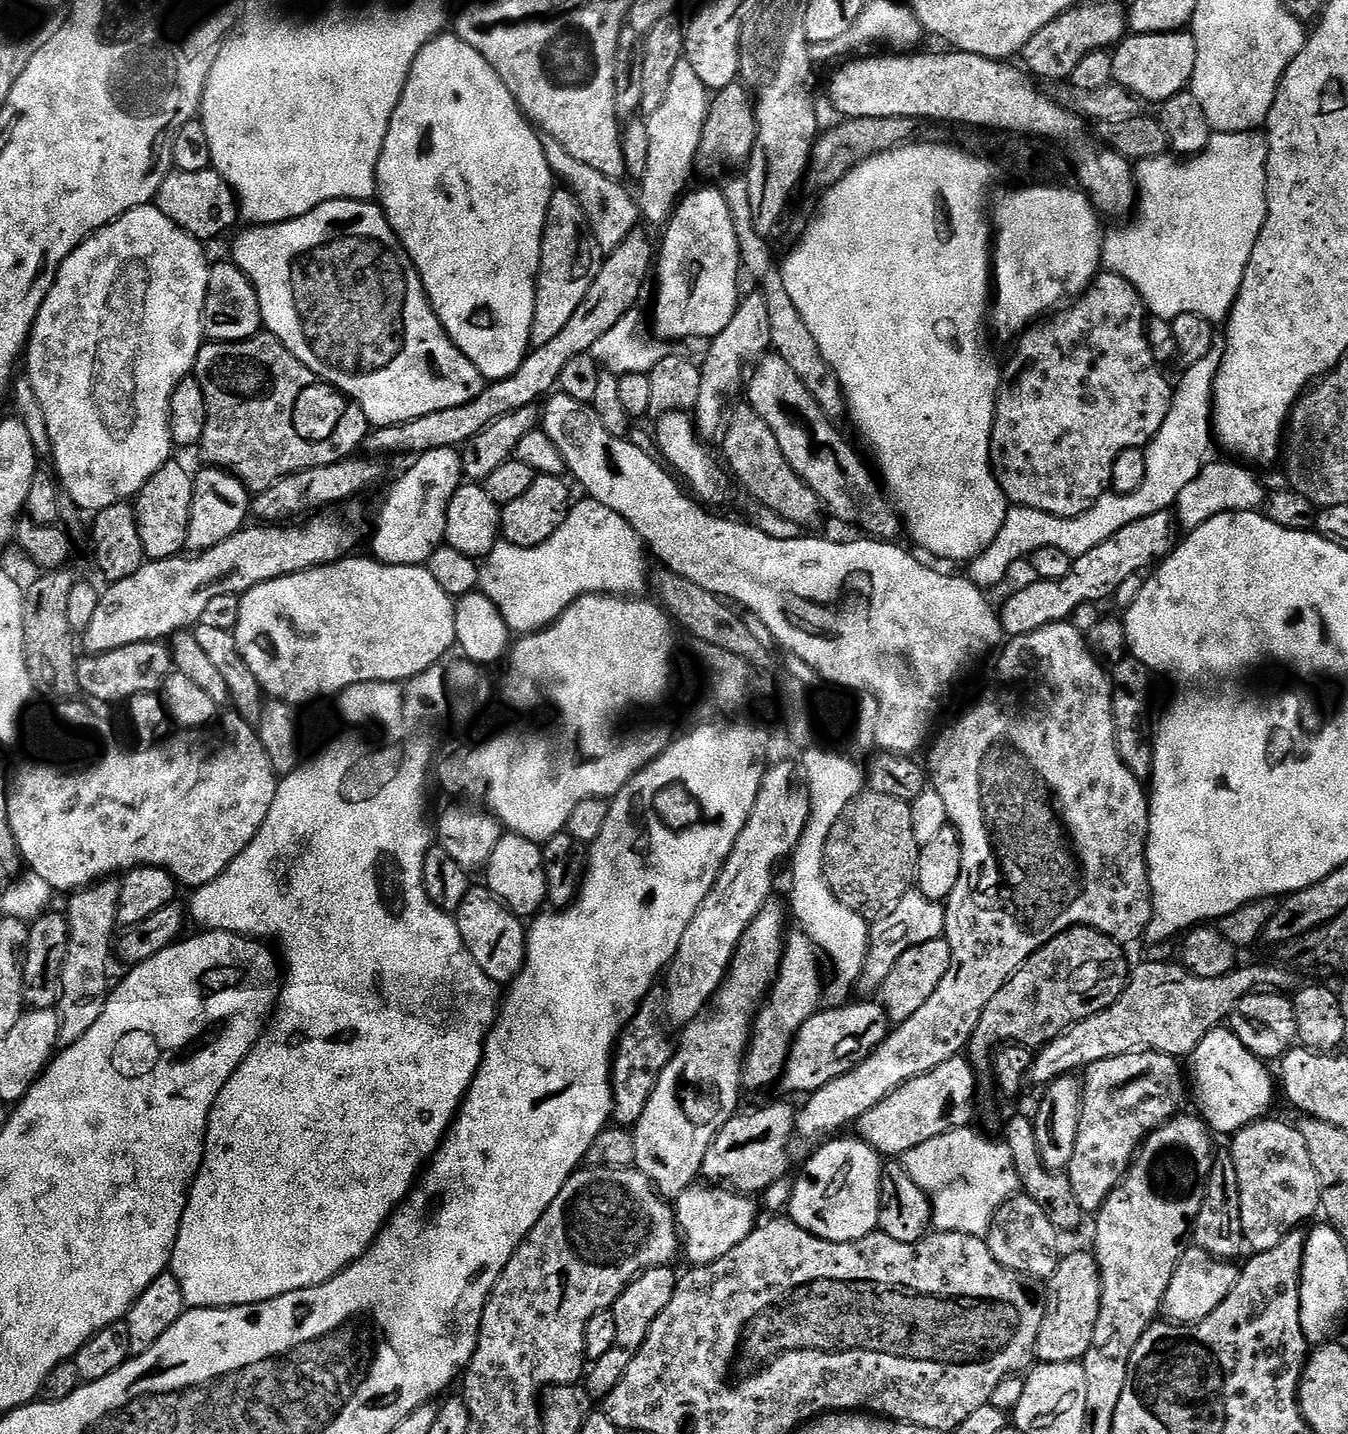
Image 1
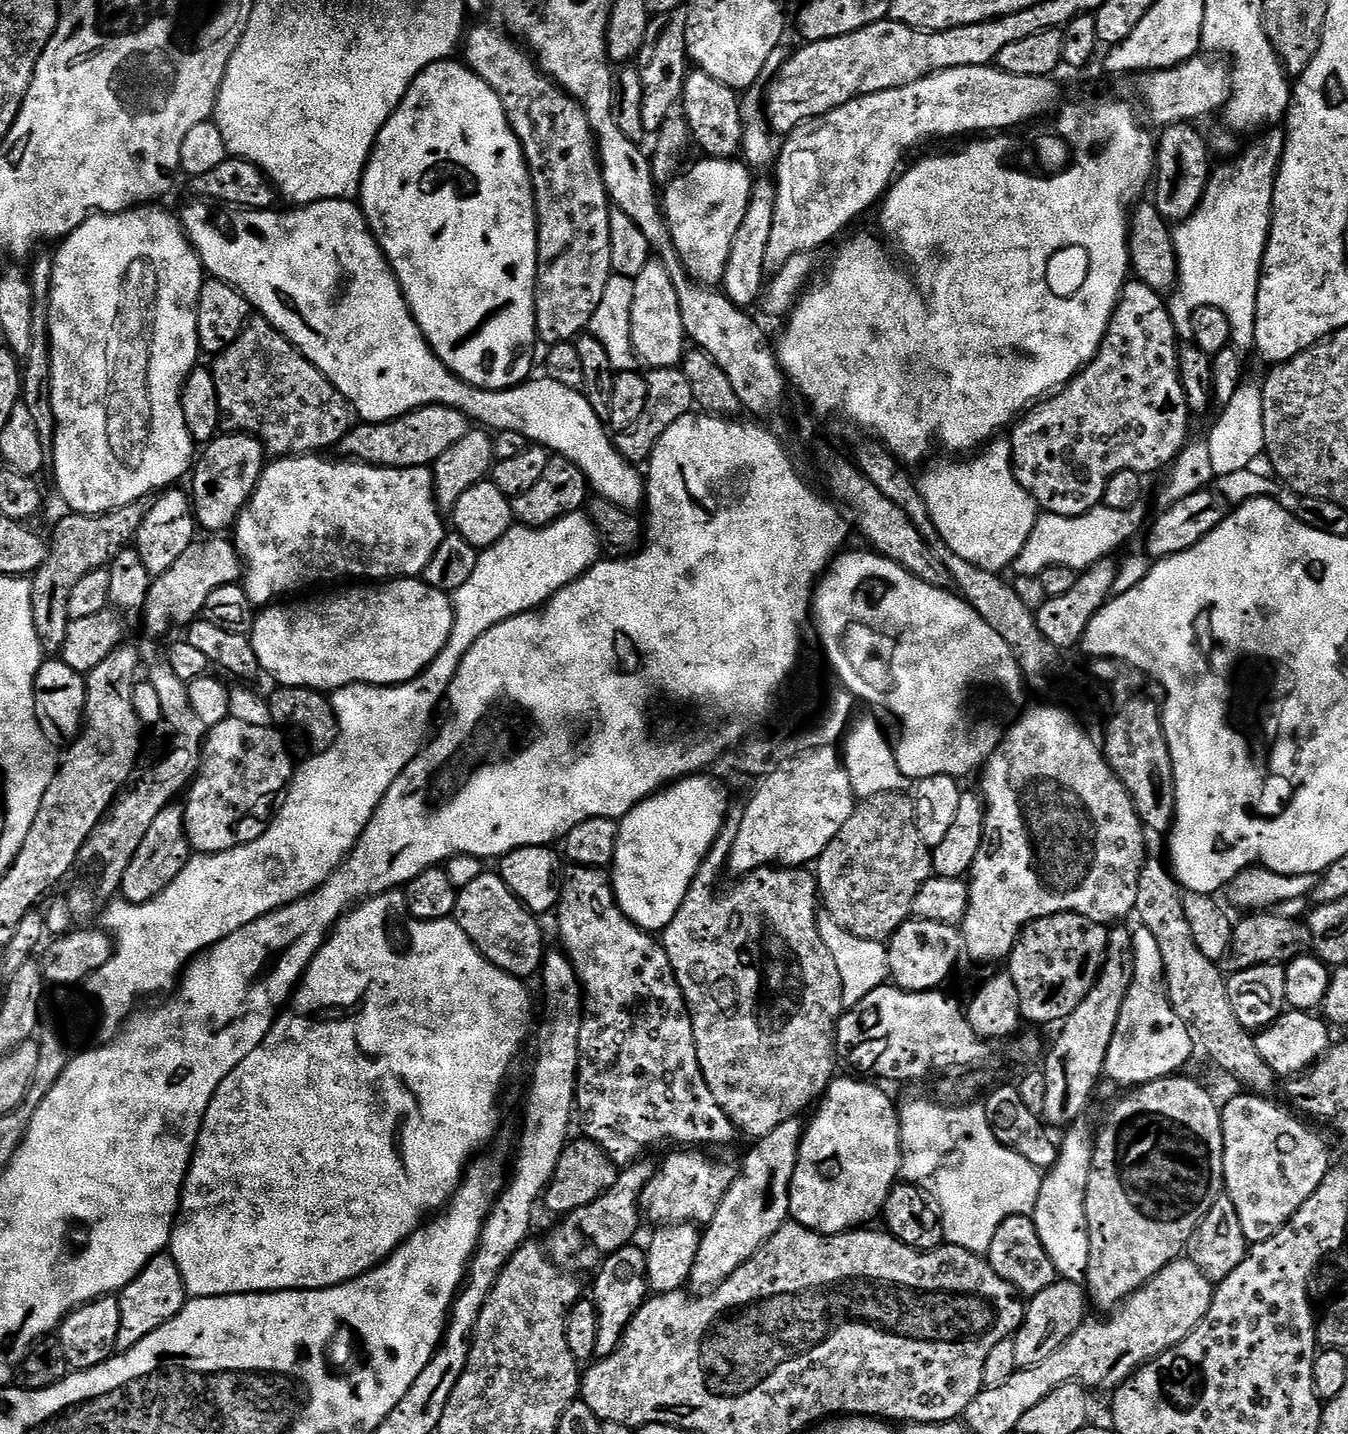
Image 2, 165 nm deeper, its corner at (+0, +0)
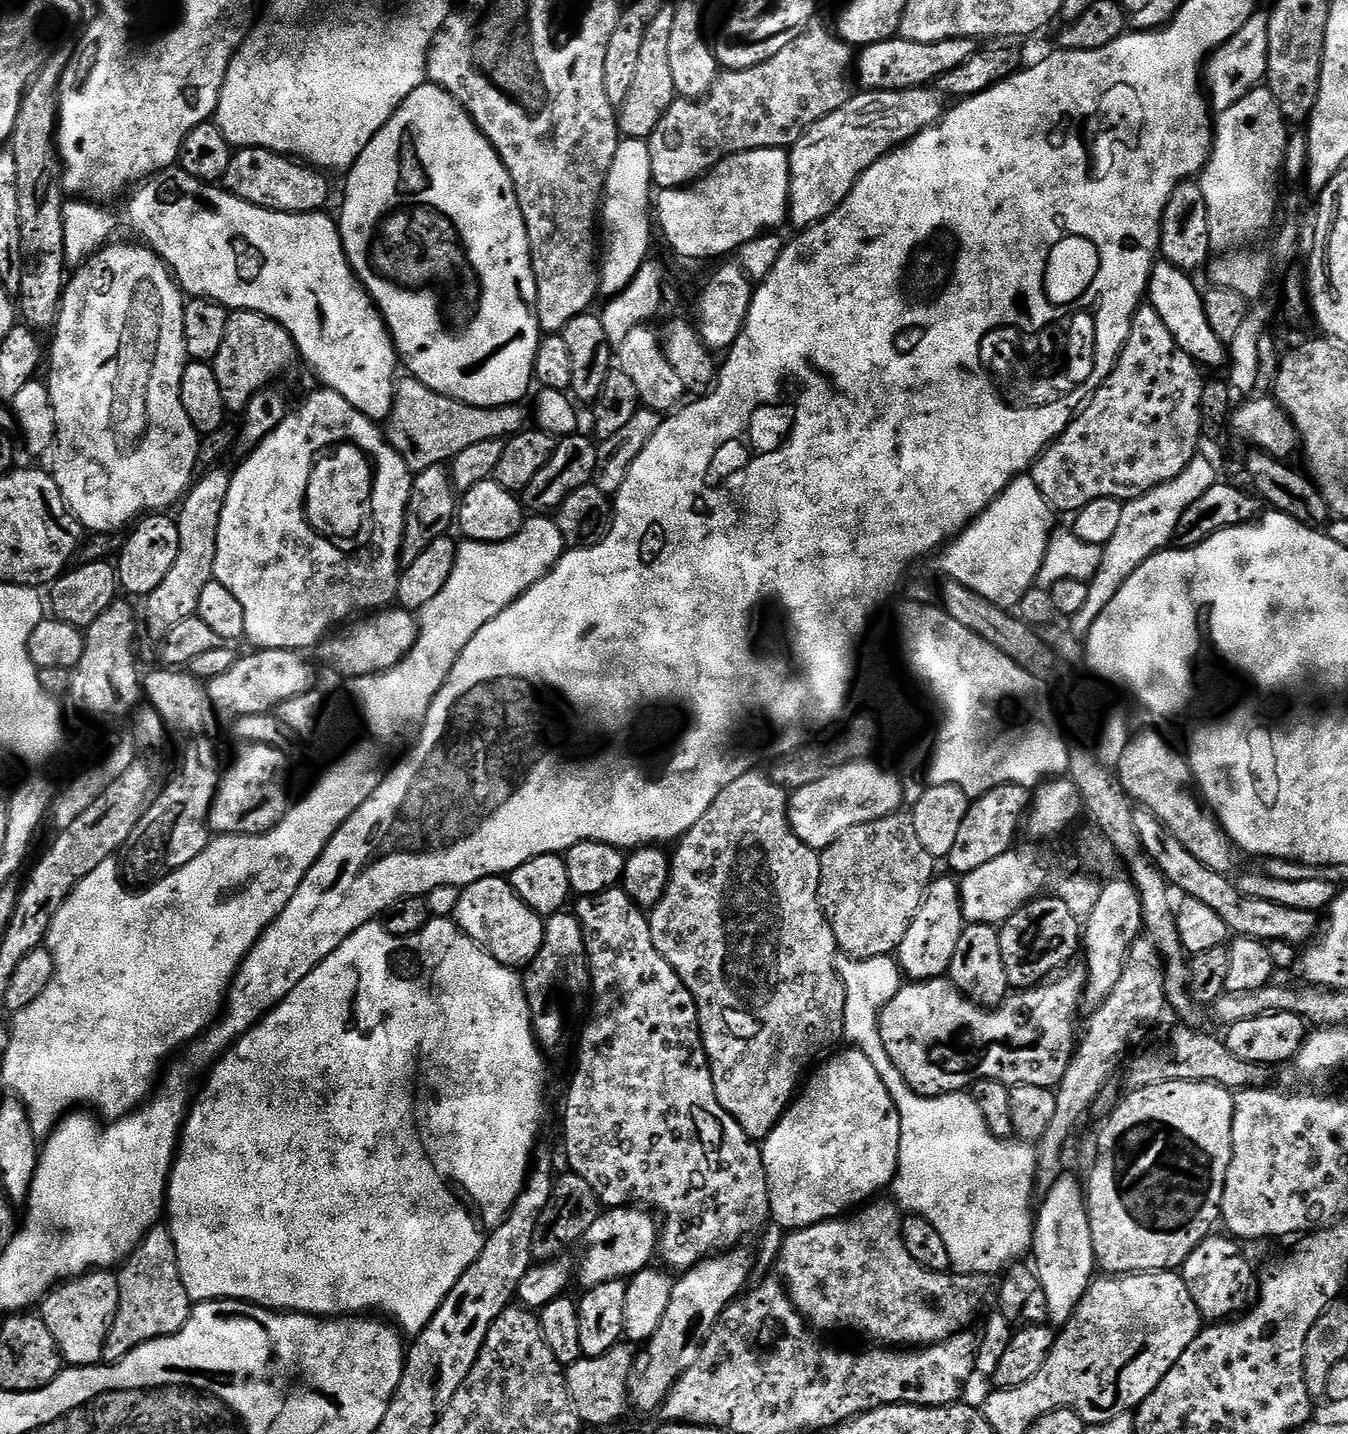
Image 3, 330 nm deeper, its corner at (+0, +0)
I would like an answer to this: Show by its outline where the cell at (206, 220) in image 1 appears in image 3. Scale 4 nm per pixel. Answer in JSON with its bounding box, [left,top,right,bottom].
[222,148,332,214]

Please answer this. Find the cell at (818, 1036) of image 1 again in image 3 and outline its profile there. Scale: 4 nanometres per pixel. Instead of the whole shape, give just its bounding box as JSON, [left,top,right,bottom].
[880,966,1088,1096]

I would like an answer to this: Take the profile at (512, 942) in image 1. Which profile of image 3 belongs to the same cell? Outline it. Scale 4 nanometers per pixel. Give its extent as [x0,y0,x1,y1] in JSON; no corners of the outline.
[454,876,545,969]

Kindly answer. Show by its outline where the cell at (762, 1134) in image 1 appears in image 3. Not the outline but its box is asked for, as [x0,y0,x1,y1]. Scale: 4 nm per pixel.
[578,1207,660,1289]

